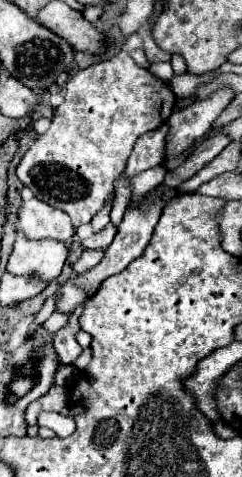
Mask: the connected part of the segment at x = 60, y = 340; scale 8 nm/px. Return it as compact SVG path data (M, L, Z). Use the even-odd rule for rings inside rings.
M83 305L73 309L73 317L71 317L69 325L59 329L57 335L55 335L55 349L57 349L63 365L71 365L81 355L81 351L83 351L81 345L75 341L75 331L79 329L79 323L77 323L79 313L83 313Z

